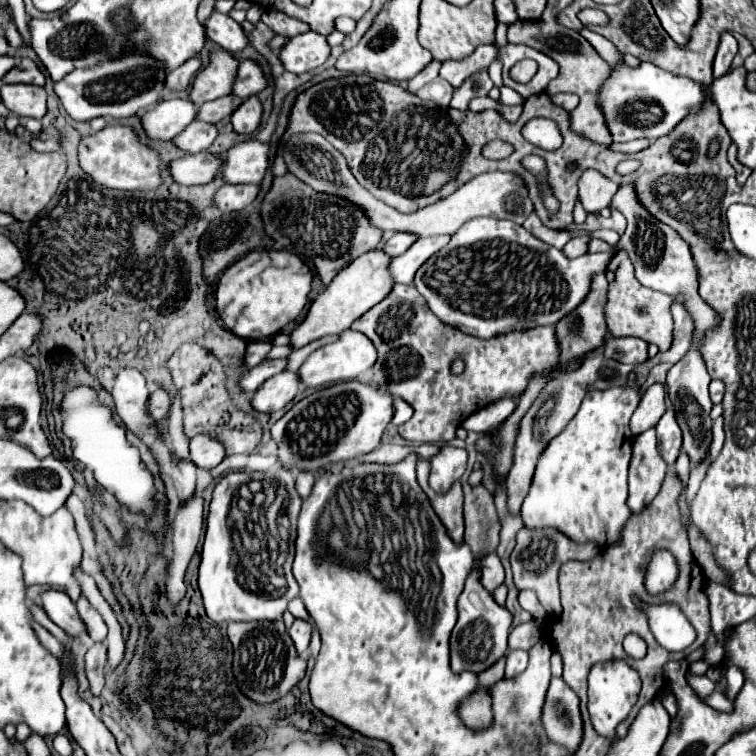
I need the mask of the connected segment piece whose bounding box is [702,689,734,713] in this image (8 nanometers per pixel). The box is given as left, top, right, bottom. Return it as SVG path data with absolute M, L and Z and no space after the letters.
M714 689L712 693L710 693L710 697L708 699L702 699L706 705L712 705L714 709L718 709L720 712L730 713L733 711L734 704L733 701L728 701L722 693L720 693L720 689Z

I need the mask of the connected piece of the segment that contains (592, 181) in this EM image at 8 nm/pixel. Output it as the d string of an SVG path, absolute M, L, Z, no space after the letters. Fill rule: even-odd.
M584 169L578 181L578 195L582 207L588 213L598 213L600 209L608 207L612 195L618 191L618 185L606 179L596 169Z

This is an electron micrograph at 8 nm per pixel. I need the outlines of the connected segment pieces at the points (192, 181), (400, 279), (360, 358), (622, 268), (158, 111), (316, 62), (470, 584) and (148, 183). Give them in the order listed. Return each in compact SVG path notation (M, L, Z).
M210 151L184 155L170 163L170 173L180 185L204 185L220 171L222 159Z
M438 235L438 237L426 237L426 239L418 239L414 245L410 245L402 255L394 257L388 265L388 271L394 279L394 283L402 283L402 285L412 285L414 273L418 271L418 267L432 257L436 251L440 251L440 247L444 247L448 243L448 235Z
M346 329L338 341L324 345L324 347L316 349L314 353L310 353L310 357L298 369L298 377L300 377L300 383L304 387L314 389L314 387L320 387L326 383L356 379L360 373L370 369L372 363L376 363L376 349L374 349L372 341L364 333L356 333L352 329Z
M618 251L608 263L606 278L610 283L608 289L608 329L612 335L634 335L646 343L658 345L660 351L666 351L672 341L672 315L670 308L674 299L669 295L642 287L634 274L634 267L624 251Z
M172 97L144 111L140 115L140 123L150 139L170 141L186 127L186 123L192 123L196 119L196 111L198 107L194 103L188 103L188 99Z
M320 33L296 35L288 39L278 53L282 67L296 75L314 71L316 67L324 65L328 55L330 55L330 47L326 43L326 37Z
M476 559L472 573L468 575L464 589L458 597L458 623L450 635L450 665L452 671L474 671L480 673L490 667L496 659L504 657L508 651L508 633L512 625L512 615L508 609L494 603L492 595L480 583L480 561Z
M108 125L98 133L86 135L80 141L80 151L78 151L80 167L100 185L112 187L112 189L124 189L124 191L134 191L134 189L156 189L160 181L160 165L156 153L142 145L134 131L124 125Z

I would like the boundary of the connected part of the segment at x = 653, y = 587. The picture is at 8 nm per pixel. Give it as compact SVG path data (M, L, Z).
M658 549L648 567L646 567L646 581L644 587L650 595L660 595L668 591L678 579L678 563L676 557L668 549Z

